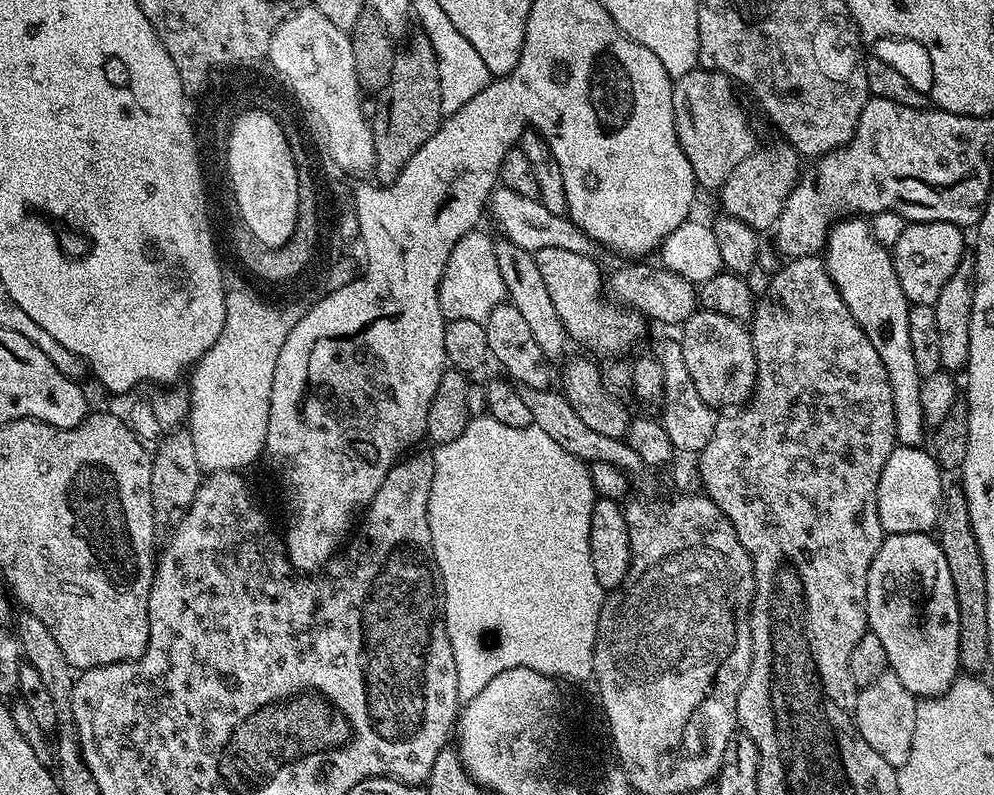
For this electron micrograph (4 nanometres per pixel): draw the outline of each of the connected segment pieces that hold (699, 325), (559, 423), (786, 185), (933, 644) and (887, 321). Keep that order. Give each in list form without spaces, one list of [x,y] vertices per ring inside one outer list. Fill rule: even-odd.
[[[697,310],[682,325],[684,333],[678,336],[682,346],[682,358],[686,358],[686,370],[692,372],[694,386],[702,394],[713,410],[719,409],[720,402],[732,401],[736,406],[743,405],[751,397],[756,386],[756,355],[752,345],[751,331],[741,321],[726,314]],[[734,394],[738,398],[734,398]]]
[[[551,387],[520,388],[526,406],[530,406],[530,414],[535,427],[546,430],[546,434],[550,434],[550,438],[554,438],[554,442],[558,442],[558,446],[562,446],[562,450],[574,454],[579,460],[585,461],[589,465],[598,462],[610,462],[614,466],[618,466],[621,472],[625,474],[641,471],[642,465],[638,454],[634,454],[634,450],[630,450],[627,442],[606,438],[606,434],[598,434],[597,431],[590,430],[590,426],[586,426],[586,422],[582,422],[582,418],[578,418],[578,414],[574,414],[574,406],[570,406],[570,402],[564,397],[563,391],[552,391]]]
[[[787,142],[779,143],[772,144],[769,148],[753,150],[749,156],[742,158],[742,162],[738,162],[734,170],[730,170],[726,182],[718,189],[720,204],[724,207],[721,209],[757,230],[775,229],[778,214],[782,214],[786,198],[802,175],[802,160],[796,149]]]
[[[910,532],[908,534],[888,534],[885,535],[882,546],[878,554],[874,554],[872,565],[868,571],[868,581],[866,582],[866,606],[868,607],[868,627],[882,642],[882,647],[886,649],[888,667],[893,674],[898,676],[906,690],[913,693],[917,698],[925,696],[941,696],[943,692],[956,679],[961,671],[960,651],[958,650],[958,600],[954,598],[954,582],[950,579],[950,566],[946,566],[946,554],[942,554],[939,543],[929,533]]]
[[[841,218],[828,233],[822,259],[838,294],[842,294],[842,302],[846,302],[854,322],[870,338],[874,350],[878,350],[878,358],[886,366],[890,394],[894,398],[897,441],[904,446],[919,445],[920,428],[925,427],[920,405],[922,377],[914,366],[914,354],[910,354],[910,305],[906,294],[902,294],[902,286],[898,286],[891,251],[877,242],[867,219]]]

